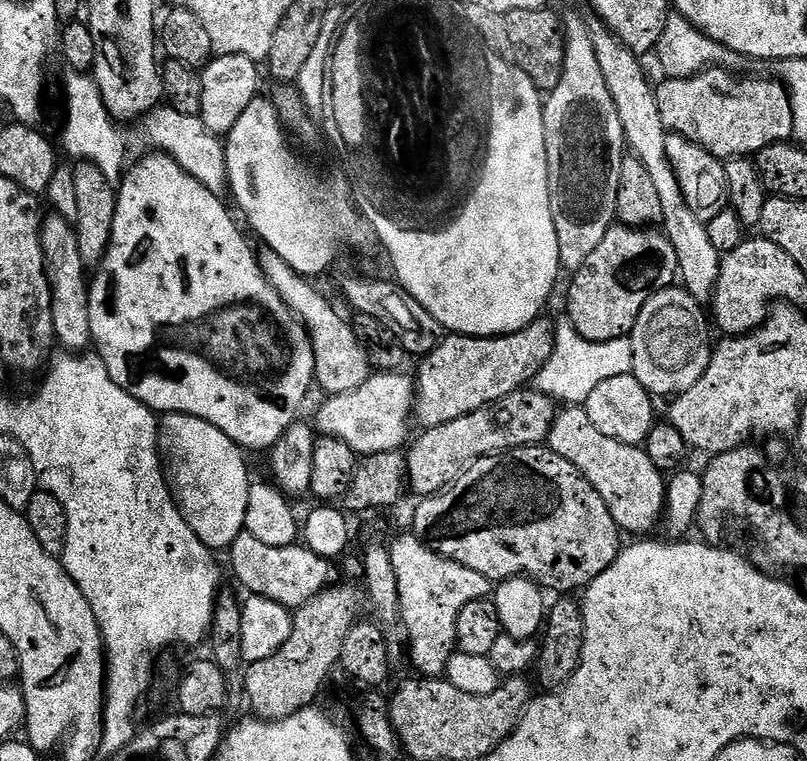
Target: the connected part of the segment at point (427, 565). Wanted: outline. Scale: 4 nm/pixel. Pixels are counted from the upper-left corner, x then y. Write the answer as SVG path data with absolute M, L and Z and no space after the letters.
M404 534L401 540L390 544L394 570L397 572L398 594L400 595L400 619L407 635L406 652L412 656L412 664L419 675L424 678L440 678L448 671L450 658L457 651L456 623L462 606L475 600L491 597L494 592L493 581L486 579L478 570L470 570L456 560L447 560L439 556L433 548L428 547L421 537Z

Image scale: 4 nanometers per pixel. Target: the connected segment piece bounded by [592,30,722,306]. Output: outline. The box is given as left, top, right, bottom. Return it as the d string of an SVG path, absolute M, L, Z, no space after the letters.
M600 30L600 33L597 31L592 41L598 54L598 66L602 66L602 78L606 78L606 86L614 98L614 104L618 106L618 116L622 118L627 147L631 151L633 148L636 151L633 152L635 159L644 163L646 170L650 170L650 179L658 189L658 198L662 198L662 228L678 254L678 276L682 287L698 303L711 305L712 296L716 293L722 253L710 242L707 223L699 220L690 210L682 194L682 186L666 158L666 129L658 110L653 85L648 85L648 76L640 65L641 57L631 52L617 36L607 30Z

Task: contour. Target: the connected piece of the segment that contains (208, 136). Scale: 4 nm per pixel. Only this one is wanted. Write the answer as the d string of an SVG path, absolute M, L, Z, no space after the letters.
M157 106L143 117L144 136L153 144L155 151L170 155L187 173L198 181L214 188L227 181L226 153L223 141L213 135L200 117L184 115L170 106Z

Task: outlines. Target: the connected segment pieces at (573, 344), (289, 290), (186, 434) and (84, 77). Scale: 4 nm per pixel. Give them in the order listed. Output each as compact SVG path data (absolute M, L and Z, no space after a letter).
M564 318L556 324L556 337L554 338L554 352L550 354L550 362L546 362L534 381L535 391L543 392L545 395L551 396L557 401L563 402L568 406L584 406L587 405L590 394L594 394L594 386L598 386L598 382L602 382L611 376L621 375L622 368L618 365L623 362L631 361L632 346L627 339L611 340L605 344L595 344L586 338L582 338L582 334L578 334L578 330L573 326L572 321Z
M264 250L258 256L264 276L279 292L279 296L307 325L315 350L315 383L327 395L349 393L364 385L372 374L371 357L356 336L353 325L334 310L327 298L318 292L307 277L297 273L273 250Z
M165 413L161 417L157 447L166 463L169 488L185 522L213 552L229 549L245 529L252 485L243 449L212 423L180 413Z
M76 74L72 78L68 84L68 125L64 128L64 148L73 156L73 161L98 166L109 181L119 181L130 164L128 136L106 110L95 79L88 74Z

